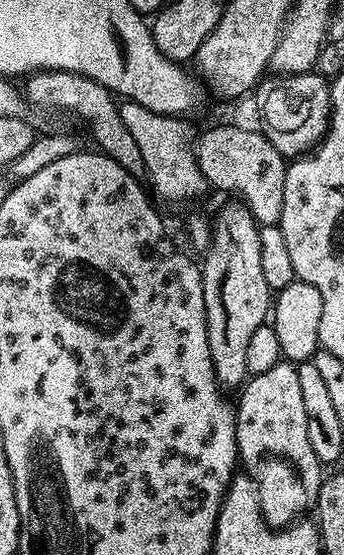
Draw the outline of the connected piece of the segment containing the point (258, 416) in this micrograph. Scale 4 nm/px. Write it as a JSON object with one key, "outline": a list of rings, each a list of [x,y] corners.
{"outline":[[[281,359],[269,371],[248,376],[238,390],[239,401],[235,405],[235,438],[239,448],[239,461],[245,468],[246,476],[257,482],[259,506],[263,517],[272,527],[286,527],[292,524],[291,496],[299,509],[308,508],[309,502],[319,493],[325,480],[324,466],[319,464],[317,454],[309,443],[309,419],[305,419],[305,402],[301,396],[299,370],[292,362]]]}

